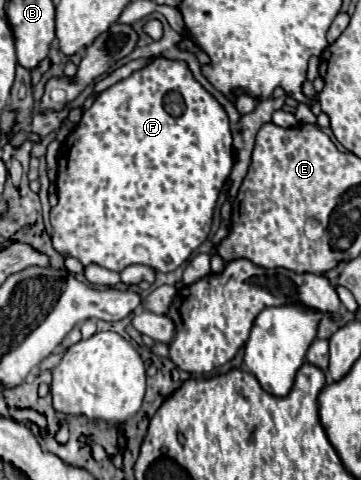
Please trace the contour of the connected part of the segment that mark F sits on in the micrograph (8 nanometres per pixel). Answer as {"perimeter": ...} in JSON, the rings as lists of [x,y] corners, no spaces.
{"perimeter":[[[163,56],[151,58],[151,64],[147,64],[141,70],[135,70],[129,78],[125,78],[125,80],[117,82],[115,86],[107,88],[105,92],[101,92],[95,98],[95,102],[91,104],[91,108],[83,112],[79,126],[61,144],[59,172],[57,172],[59,204],[55,208],[51,208],[51,226],[53,226],[51,240],[53,240],[55,250],[61,252],[63,256],[65,254],[75,256],[83,266],[99,264],[99,266],[105,266],[105,268],[115,270],[115,272],[119,272],[119,270],[123,270],[125,266],[131,266],[131,264],[147,264],[147,266],[153,266],[159,272],[173,272],[177,266],[181,266],[191,256],[193,250],[197,250],[205,242],[205,238],[211,230],[211,220],[213,220],[215,204],[217,204],[217,198],[219,198],[219,186],[225,184],[225,180],[229,178],[231,168],[233,168],[231,144],[233,144],[233,136],[231,136],[227,112],[193,78],[187,64],[181,62],[181,60],[167,60]]]}

